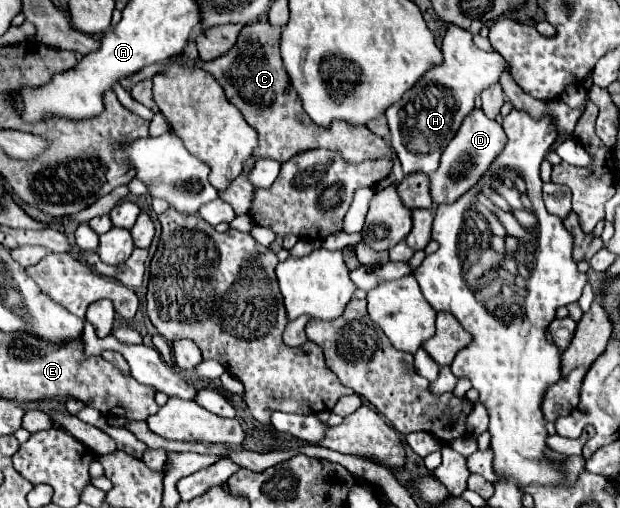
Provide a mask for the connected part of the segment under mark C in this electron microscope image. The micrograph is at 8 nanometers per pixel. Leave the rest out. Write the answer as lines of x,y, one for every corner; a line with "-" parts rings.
258,20
242,26
238,40
230,52
222,54
216,60
210,62
196,62
196,60
180,60
184,66
200,66
204,72
210,72
218,84
222,86
226,98
242,112
244,120
258,132
258,148
252,152
252,158
246,160
242,174
232,182
232,188
224,190
220,198
228,202
236,214
248,214
250,204
254,200
254,186
248,180
250,170
254,168
254,162
258,158
270,158
276,162
286,162
298,152
312,150
312,148
328,148
340,152
348,162
364,162
364,160
376,160
380,156
392,158
390,146
372,134
366,126
346,124
346,122
334,122
330,128
322,128
314,124
298,100
298,94
294,92
290,84
290,76
282,64
280,56
280,36
282,28
268,24
268,20

